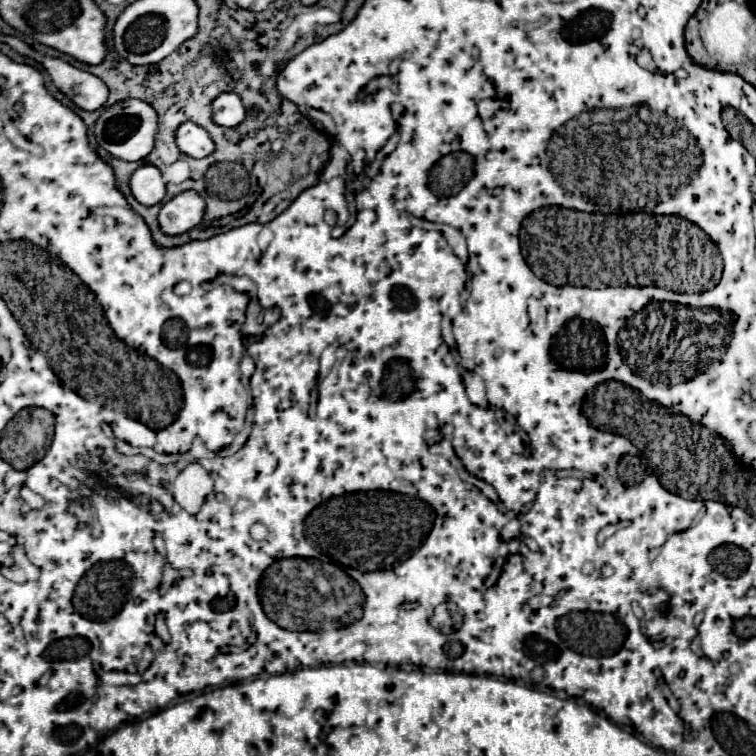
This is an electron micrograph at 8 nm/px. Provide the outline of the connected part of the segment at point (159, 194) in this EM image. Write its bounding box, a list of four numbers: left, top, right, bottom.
[130,166,164,206]

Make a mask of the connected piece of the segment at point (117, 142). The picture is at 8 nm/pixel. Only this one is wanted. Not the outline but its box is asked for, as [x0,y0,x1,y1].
[94,98,158,162]

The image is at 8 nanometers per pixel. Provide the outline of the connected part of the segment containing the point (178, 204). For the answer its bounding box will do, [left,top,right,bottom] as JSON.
[158,190,206,236]

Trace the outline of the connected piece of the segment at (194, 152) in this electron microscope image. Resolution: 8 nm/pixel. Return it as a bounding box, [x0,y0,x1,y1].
[176,122,216,158]

